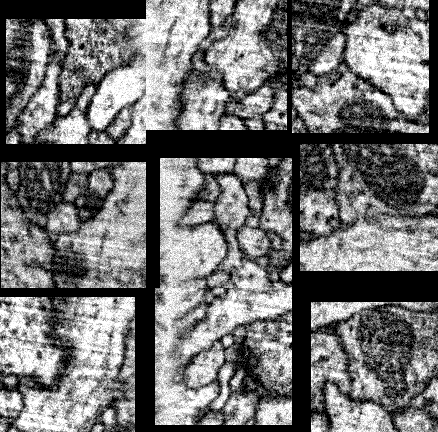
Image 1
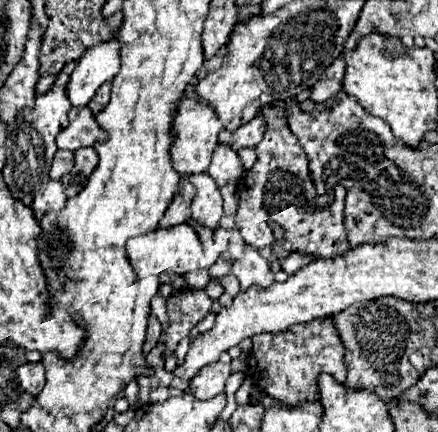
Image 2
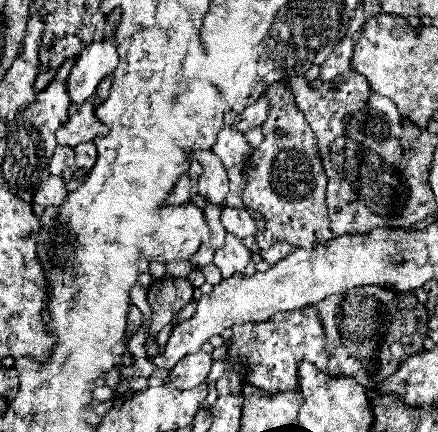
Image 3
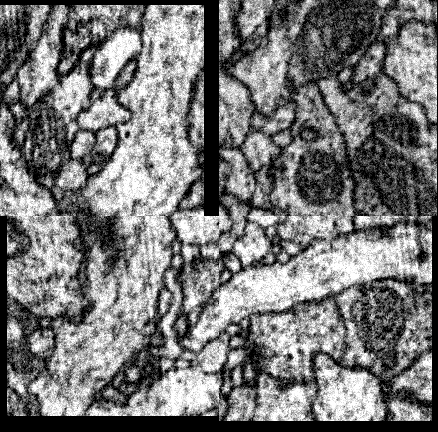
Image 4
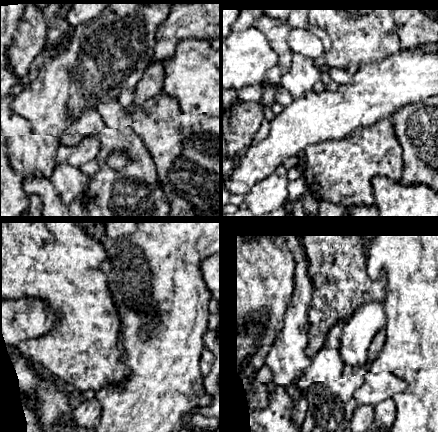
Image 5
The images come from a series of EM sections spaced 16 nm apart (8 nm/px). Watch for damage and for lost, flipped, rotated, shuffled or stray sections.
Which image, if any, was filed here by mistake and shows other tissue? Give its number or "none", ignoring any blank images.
none

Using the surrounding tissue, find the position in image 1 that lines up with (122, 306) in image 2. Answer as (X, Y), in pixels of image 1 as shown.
(99, 329)

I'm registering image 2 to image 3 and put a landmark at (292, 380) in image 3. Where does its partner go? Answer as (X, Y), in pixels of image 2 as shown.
(311, 391)

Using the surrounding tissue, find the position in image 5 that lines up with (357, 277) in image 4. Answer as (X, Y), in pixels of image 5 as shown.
(408, 97)

